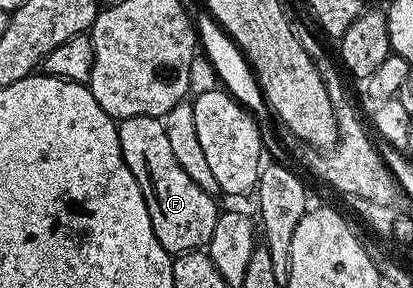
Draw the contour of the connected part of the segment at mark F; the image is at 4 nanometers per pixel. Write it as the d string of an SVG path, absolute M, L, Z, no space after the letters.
M147 115L128 117L118 123L118 136L120 153L128 169L132 169L132 177L136 177L140 193L144 193L148 217L152 217L152 229L156 229L160 245L171 253L205 248L212 237L212 229L216 229L220 206L211 192L200 189L200 185L196 185L196 181L184 173L172 153L162 119Z

